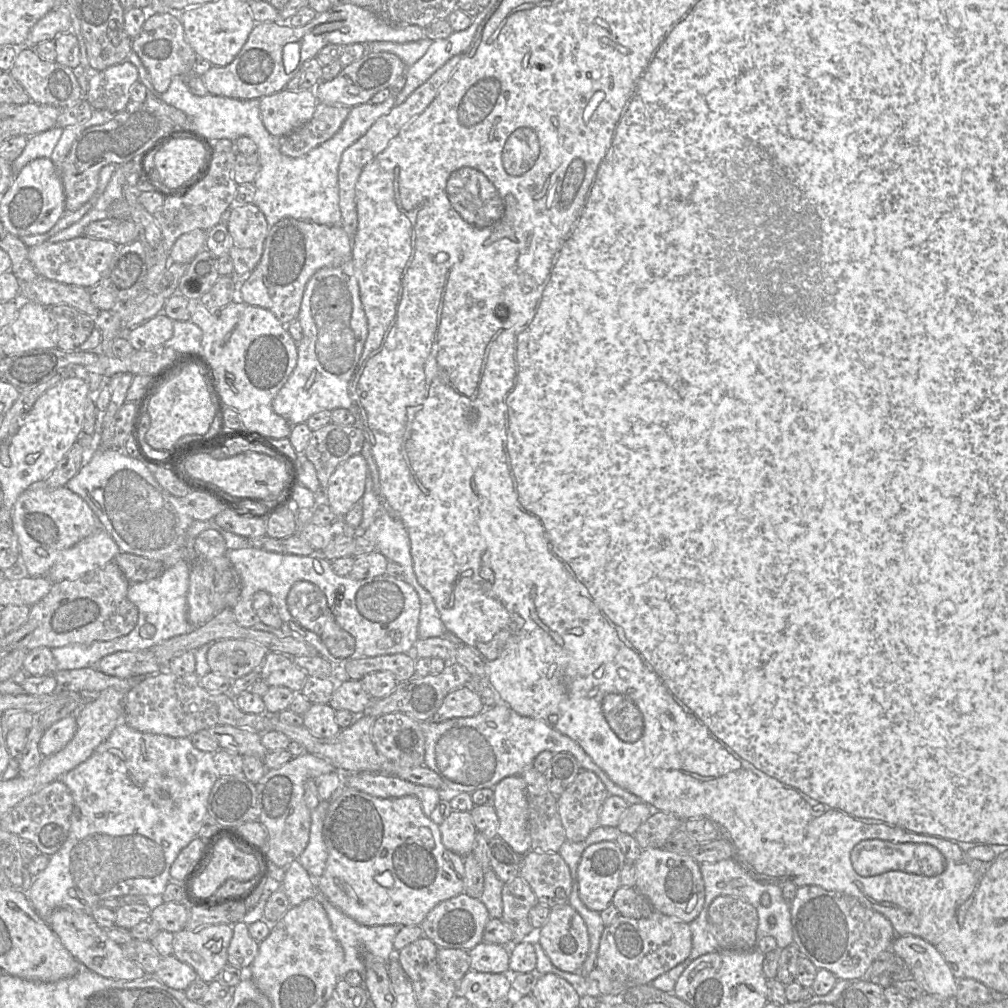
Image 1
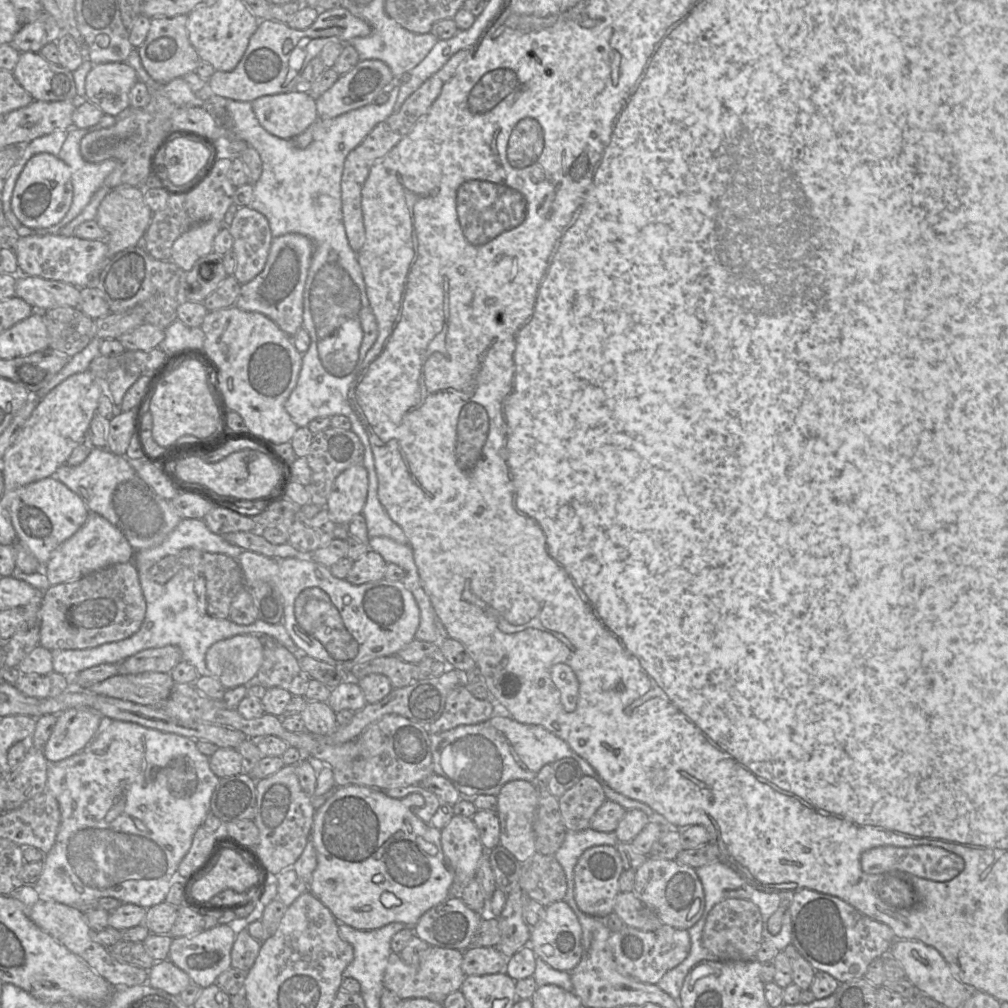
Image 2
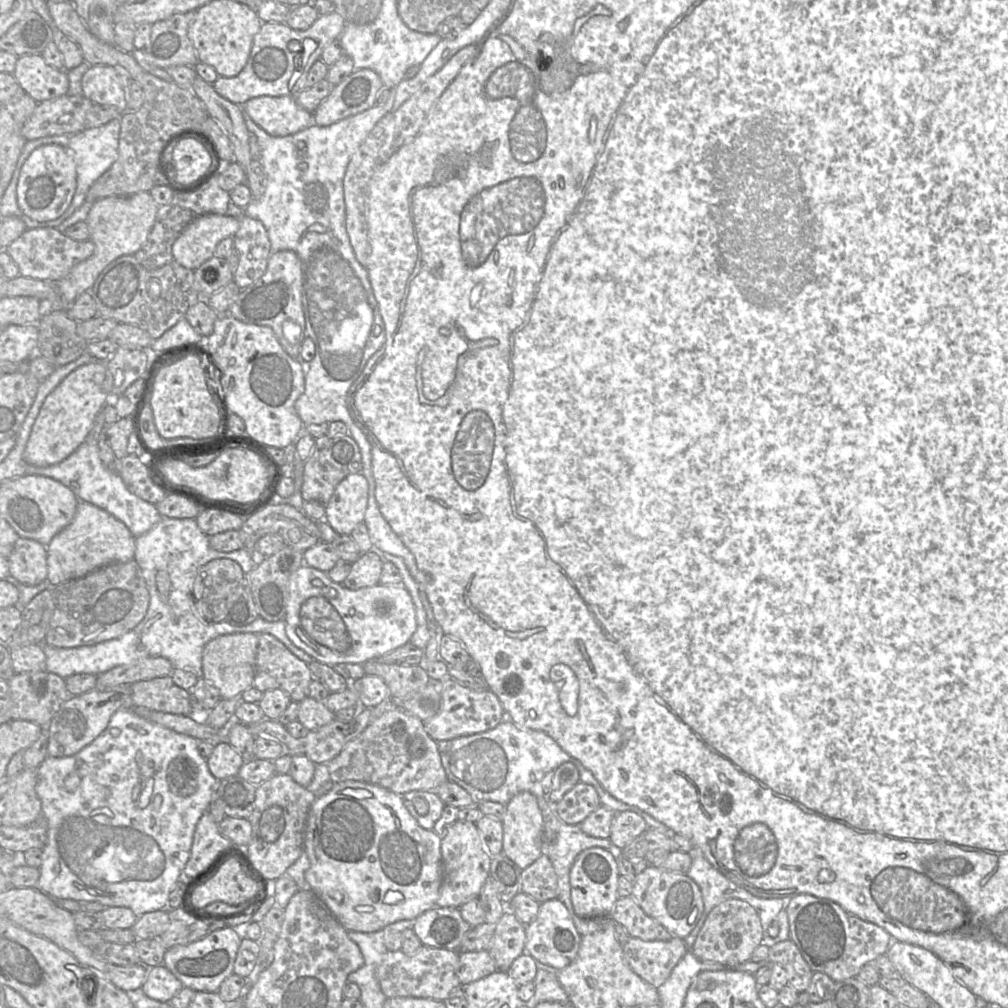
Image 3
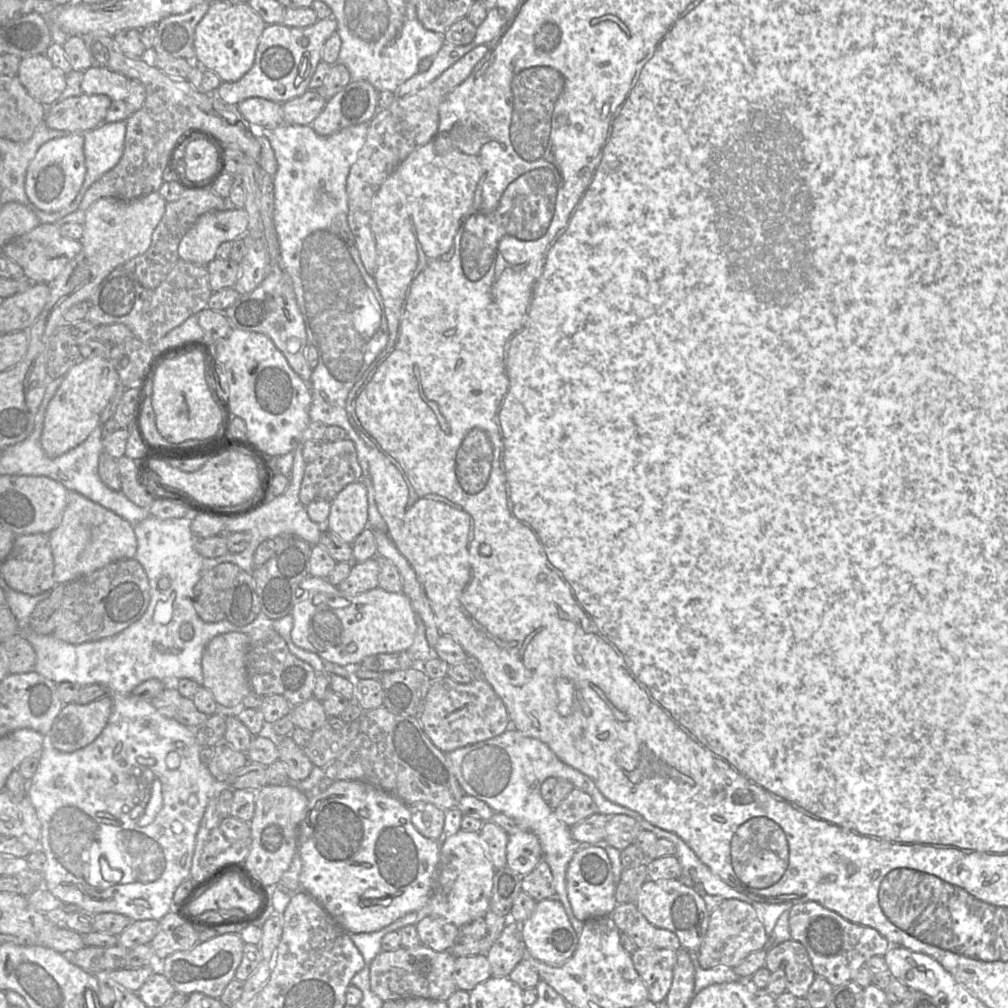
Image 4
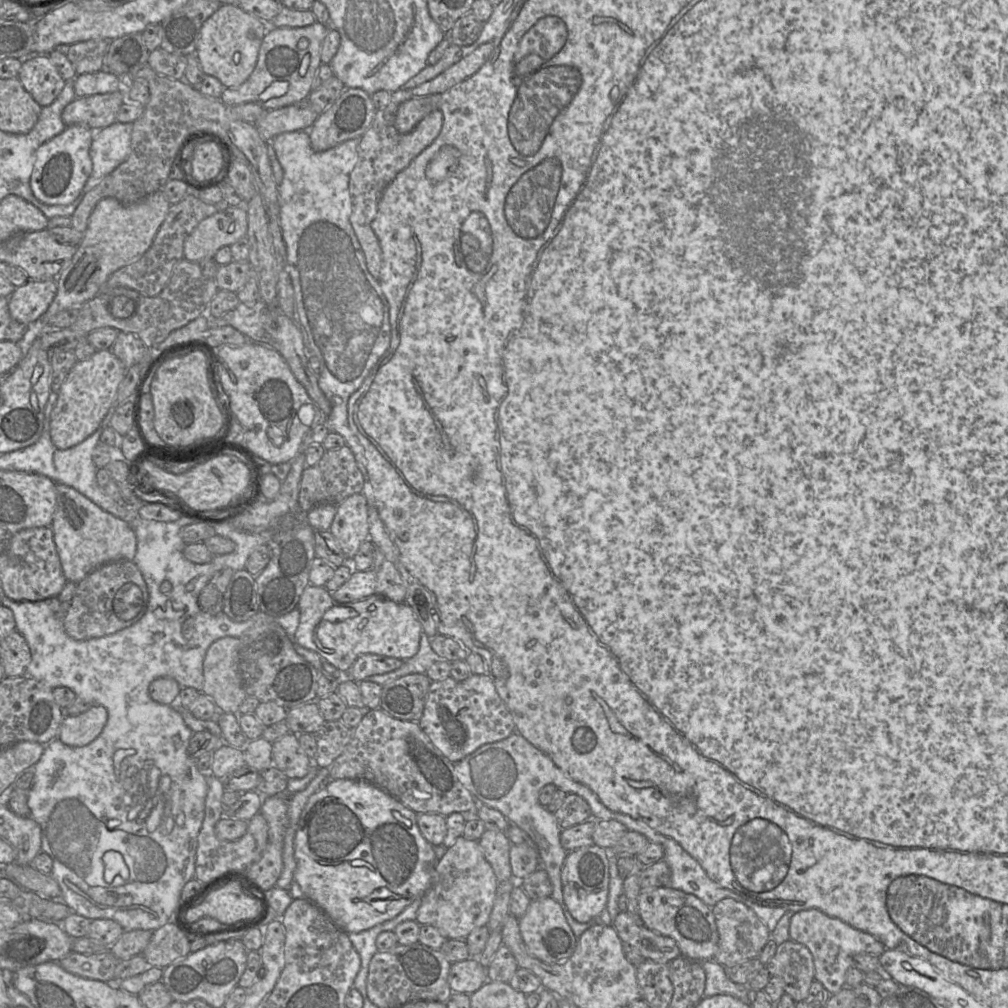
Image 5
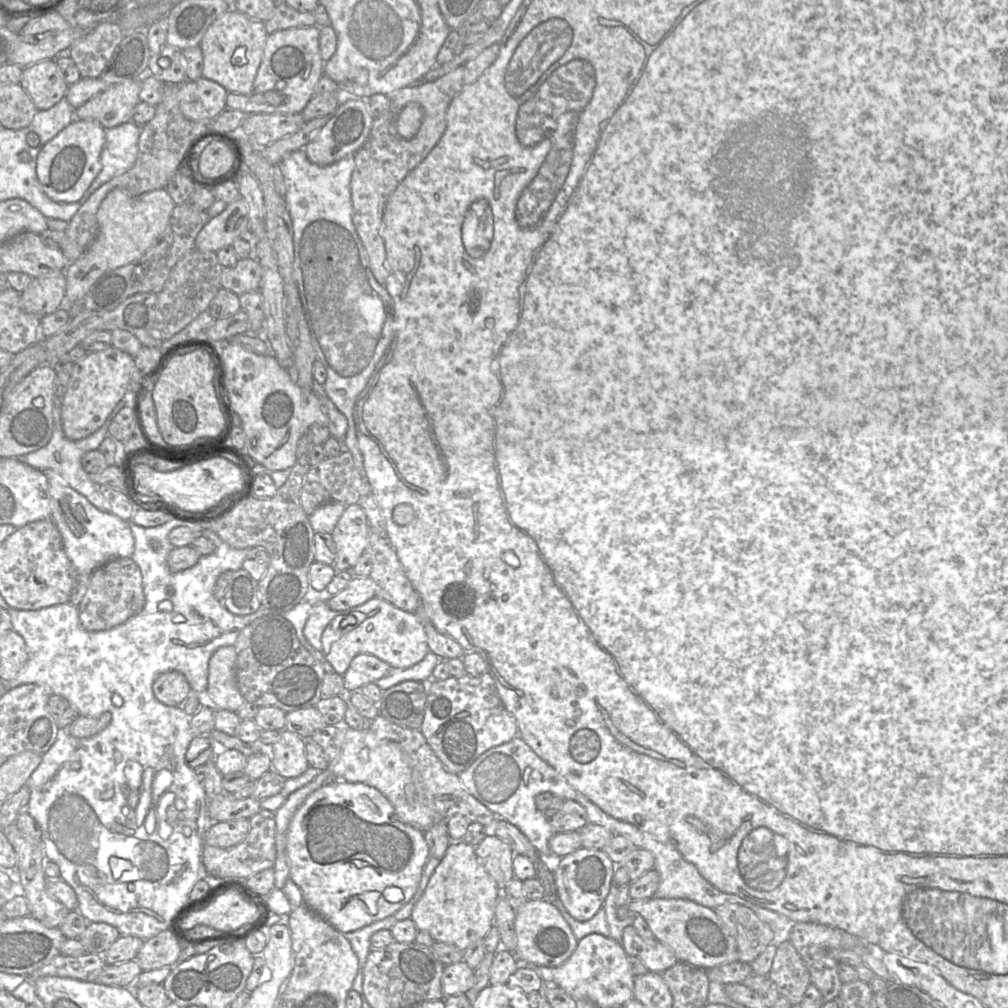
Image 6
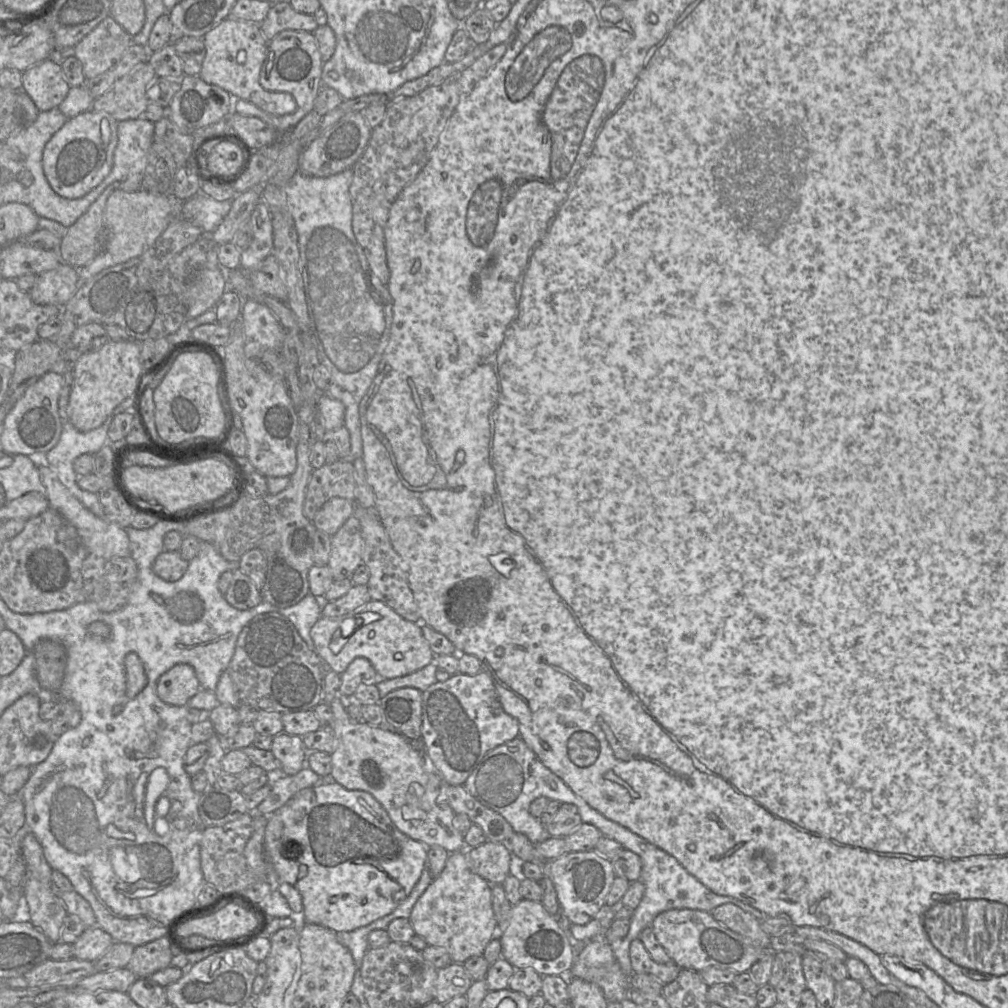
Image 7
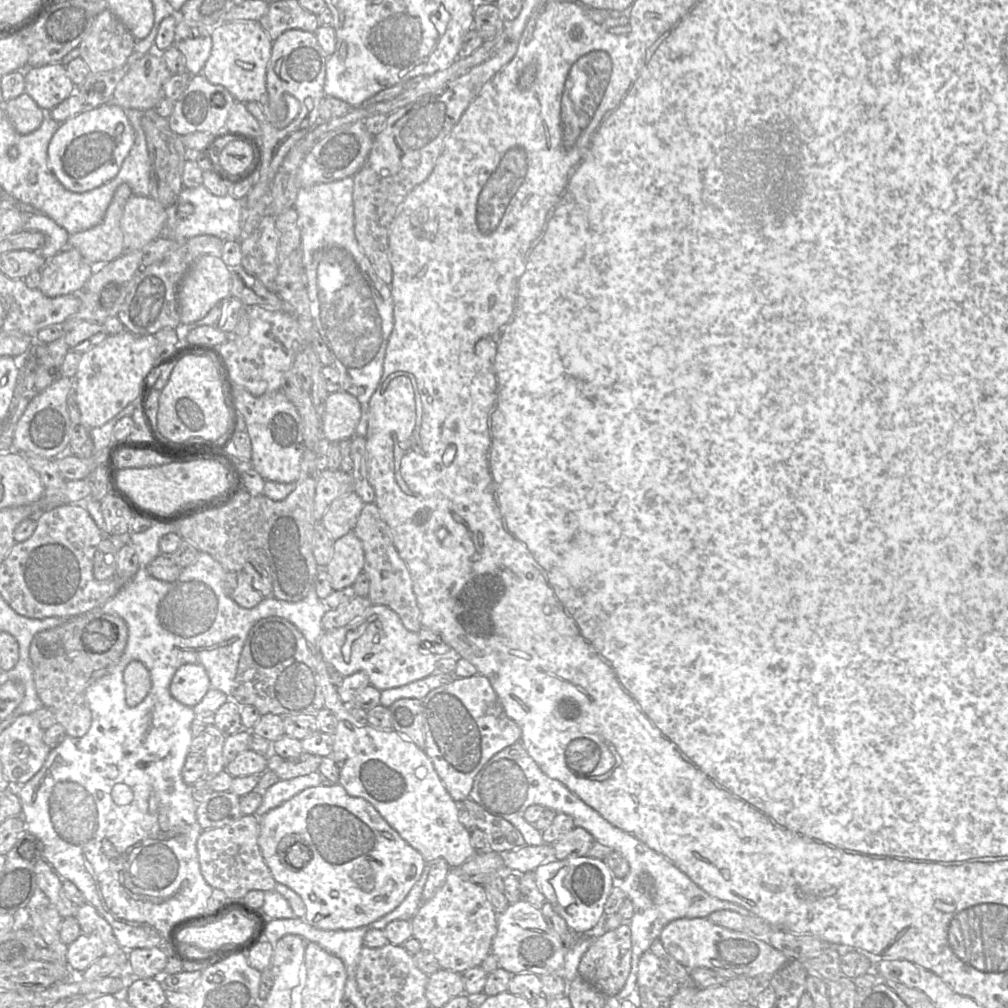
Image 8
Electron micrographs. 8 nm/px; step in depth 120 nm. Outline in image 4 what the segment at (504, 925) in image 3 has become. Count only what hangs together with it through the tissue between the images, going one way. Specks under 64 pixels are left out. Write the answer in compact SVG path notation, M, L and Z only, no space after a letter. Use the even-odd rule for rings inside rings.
M508 920L500 936L487 952L492 976L508 977L525 955L526 950L520 937L520 923Z

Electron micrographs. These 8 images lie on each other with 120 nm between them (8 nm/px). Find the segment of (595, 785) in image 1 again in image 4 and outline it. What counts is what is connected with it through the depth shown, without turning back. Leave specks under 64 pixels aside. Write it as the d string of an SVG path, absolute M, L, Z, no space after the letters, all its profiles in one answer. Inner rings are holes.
M575 787L554 810L556 817L568 827L574 826L597 812L597 806L592 797Z

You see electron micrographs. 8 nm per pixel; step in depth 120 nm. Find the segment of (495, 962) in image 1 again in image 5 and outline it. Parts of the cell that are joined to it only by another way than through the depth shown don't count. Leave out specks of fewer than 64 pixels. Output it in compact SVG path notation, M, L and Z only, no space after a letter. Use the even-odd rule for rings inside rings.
M477 958L451 963L448 983L452 992L471 995L487 981L487 968Z

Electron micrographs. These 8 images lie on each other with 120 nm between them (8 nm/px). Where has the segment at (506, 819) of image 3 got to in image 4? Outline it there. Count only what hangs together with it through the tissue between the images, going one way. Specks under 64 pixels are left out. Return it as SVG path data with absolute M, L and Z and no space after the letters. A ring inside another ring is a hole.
M527 829L508 835L506 859L509 868L524 876L542 861L542 848L538 837Z

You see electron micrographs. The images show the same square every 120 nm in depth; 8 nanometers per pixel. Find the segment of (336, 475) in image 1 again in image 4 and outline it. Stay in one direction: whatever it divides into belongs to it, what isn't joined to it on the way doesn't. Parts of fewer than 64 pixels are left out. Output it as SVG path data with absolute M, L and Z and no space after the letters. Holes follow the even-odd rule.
M362 481L352 482L331 501L324 528L352 544L368 526L367 488Z

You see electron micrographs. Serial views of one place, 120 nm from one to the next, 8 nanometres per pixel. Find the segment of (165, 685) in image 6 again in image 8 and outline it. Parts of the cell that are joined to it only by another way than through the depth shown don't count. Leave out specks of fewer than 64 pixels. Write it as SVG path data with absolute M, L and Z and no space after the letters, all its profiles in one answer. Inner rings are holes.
M186 663L175 672L169 691L174 699L188 707L194 707L210 689L205 669L198 664Z

